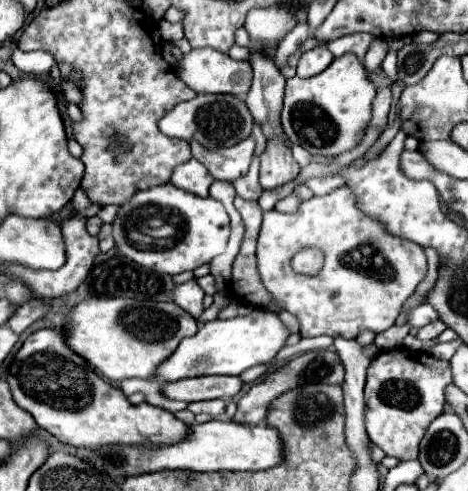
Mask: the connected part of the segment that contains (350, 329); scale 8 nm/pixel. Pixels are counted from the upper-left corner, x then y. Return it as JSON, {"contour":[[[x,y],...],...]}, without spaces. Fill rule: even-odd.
{"contour":[[[341,187],[331,191],[329,195],[303,201],[295,213],[277,213],[275,209],[267,211],[263,215],[263,225],[257,241],[257,269],[265,289],[273,295],[273,301],[281,309],[297,317],[301,337],[341,335],[345,339],[355,339],[363,329],[383,333],[395,323],[403,303],[415,293],[417,285],[425,279],[427,259],[421,247],[409,243],[407,239],[385,233],[379,223],[373,223],[373,219],[361,213],[355,203],[353,191],[349,191],[349,187]],[[305,247],[315,247],[325,255],[323,267],[317,275],[303,275],[293,271],[291,267],[293,255]]]}

